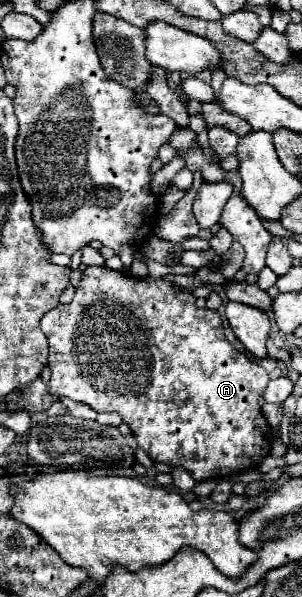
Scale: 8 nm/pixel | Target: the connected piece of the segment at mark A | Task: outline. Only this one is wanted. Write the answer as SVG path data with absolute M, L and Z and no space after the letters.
M87 267L83 271L81 283L75 289L75 297L69 305L57 305L55 309L51 309L43 319L41 319L41 331L45 333L47 341L49 341L49 367L51 367L51 383L49 383L49 391L57 397L69 397L73 401L81 401L85 405L89 405L91 409L99 411L99 413L119 413L121 419L129 425L129 429L133 431L139 447L153 459L153 461L161 461L167 463L171 467L185 467L195 481L207 481L207 479L221 479L221 477L229 477L233 473L243 473L249 469L259 467L259 463L269 455L271 449L271 441L273 441L273 433L271 427L267 425L267 419L261 413L259 407L259 397L265 391L269 377L267 371L251 361L247 355L235 351L229 341L223 335L223 327L221 327L221 317L217 311L213 309L199 309L195 305L195 297L191 295L191 291L183 289L179 293L175 293L173 289L175 285L171 281L165 279L135 279L129 273L123 271L111 271L107 267Z

